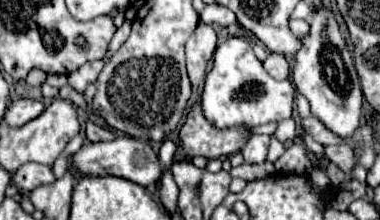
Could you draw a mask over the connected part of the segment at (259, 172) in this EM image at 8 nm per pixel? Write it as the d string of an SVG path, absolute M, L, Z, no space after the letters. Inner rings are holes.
M266 161L262 164L247 164L244 163L238 167L232 168L230 171L232 178L242 178L247 182L265 178L276 174L276 169L273 163Z

